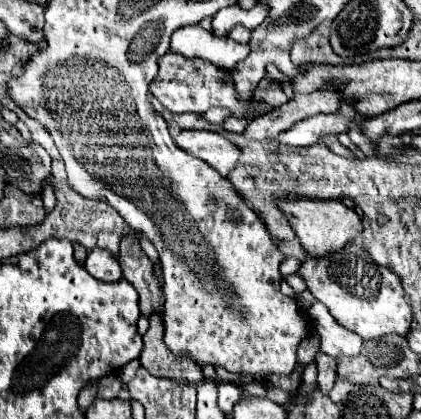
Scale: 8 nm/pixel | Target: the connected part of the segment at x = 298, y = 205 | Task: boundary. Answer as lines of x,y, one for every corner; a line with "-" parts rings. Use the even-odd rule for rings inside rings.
291,198
289,202
281,200
279,208
287,216
291,228
295,230
297,238
301,240
303,248
311,258
327,258
339,250
343,250
349,242
355,242
361,232
363,224
359,214
353,208
347,208
341,200
305,200
305,198

